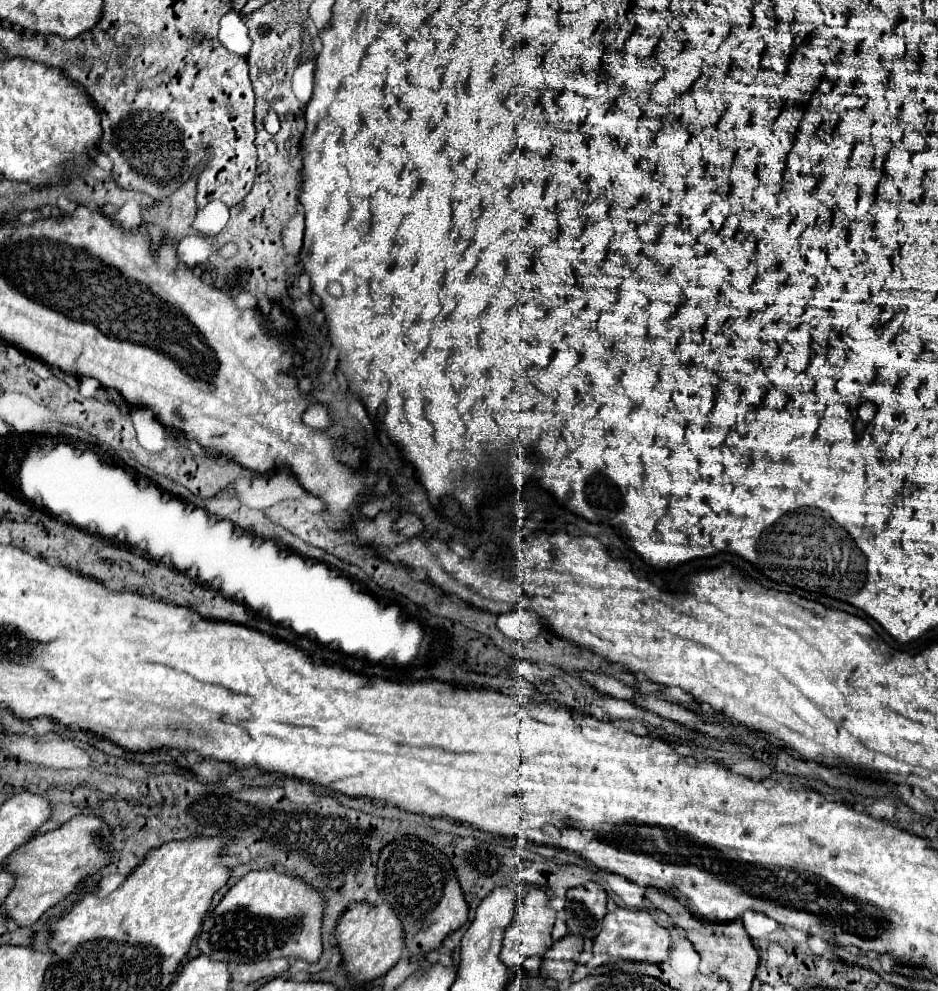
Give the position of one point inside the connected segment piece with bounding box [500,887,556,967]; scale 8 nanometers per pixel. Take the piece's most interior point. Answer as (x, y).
(534, 919)

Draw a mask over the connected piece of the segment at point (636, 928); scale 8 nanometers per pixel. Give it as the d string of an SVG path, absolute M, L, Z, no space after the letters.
M616 907L614 911L606 913L602 921L602 931L592 943L592 957L588 961L590 967L608 965L616 959L636 959L636 961L650 961L650 963L662 963L668 959L670 949L670 931L662 925L658 925L648 911L636 911L626 907Z

